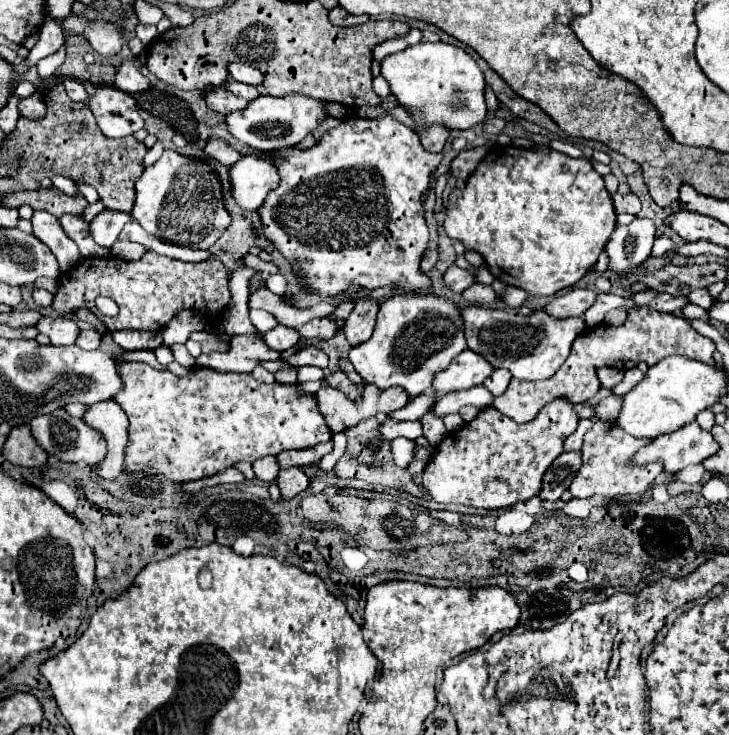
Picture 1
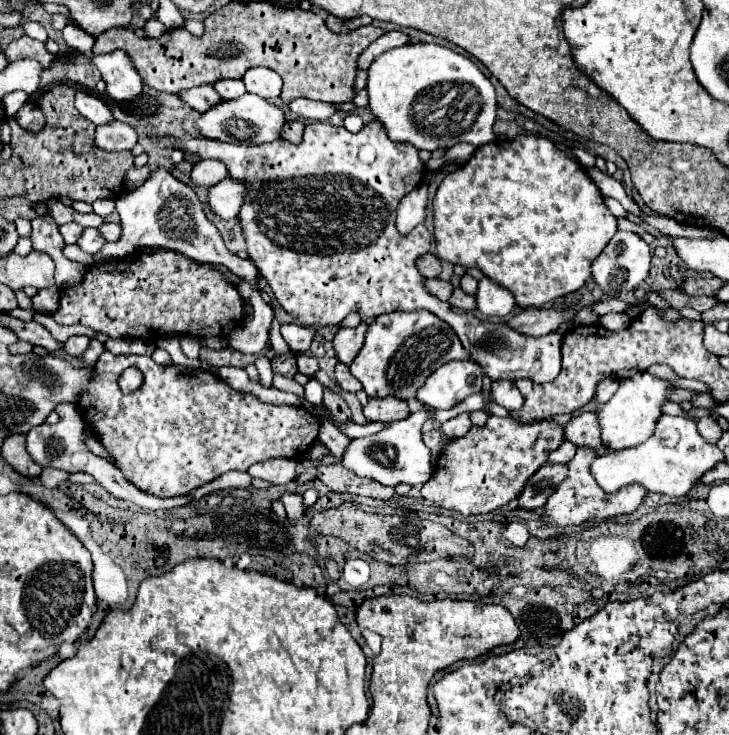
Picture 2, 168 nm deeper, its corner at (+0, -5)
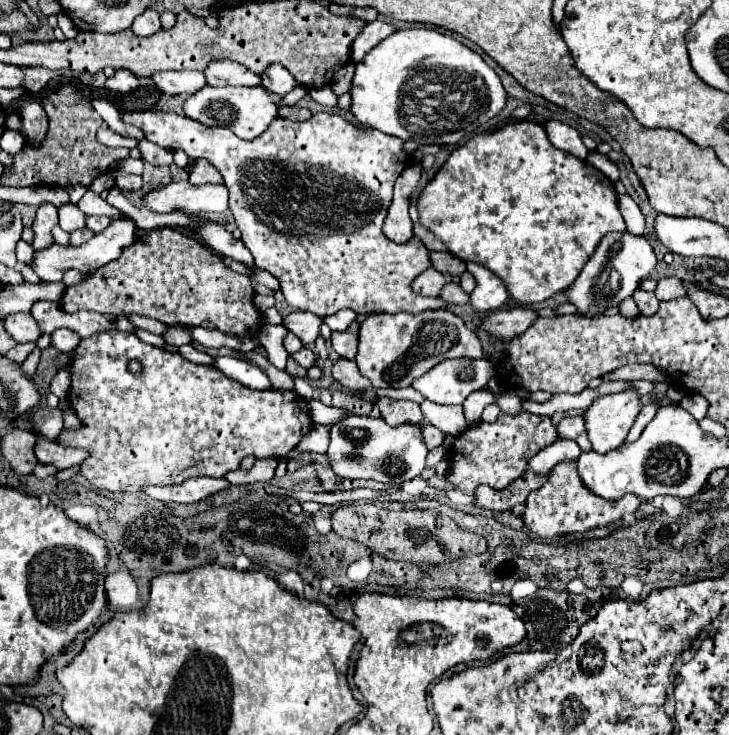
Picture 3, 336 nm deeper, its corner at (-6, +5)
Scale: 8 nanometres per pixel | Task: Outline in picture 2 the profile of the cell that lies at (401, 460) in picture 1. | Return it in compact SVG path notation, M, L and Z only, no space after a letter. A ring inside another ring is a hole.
M426 410L410 414L406 420L392 422L384 426L374 436L366 438L354 438L346 446L342 454L342 466L350 472L354 472L360 478L372 478L380 482L382 486L396 486L396 484L408 484L408 486L422 486L430 480L432 476L432 460L437 457L449 443L449 439L444 439L440 443L439 450L431 450L422 441L422 424L424 420L432 420L432 416Z

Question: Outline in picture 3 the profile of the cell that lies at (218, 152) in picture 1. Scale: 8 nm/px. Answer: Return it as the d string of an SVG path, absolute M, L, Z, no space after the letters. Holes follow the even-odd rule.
M198 158L190 170L190 182L192 184L220 184L222 182L222 174L218 174L218 170L214 170L214 166L210 166L210 162Z

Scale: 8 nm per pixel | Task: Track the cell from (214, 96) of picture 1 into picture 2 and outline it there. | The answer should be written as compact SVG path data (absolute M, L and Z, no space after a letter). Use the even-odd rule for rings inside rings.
M202 84L202 86L196 86L196 88L184 90L178 96L184 104L194 108L196 112L206 112L208 108L212 108L212 104L220 102L220 96L216 96L216 90L210 84Z

